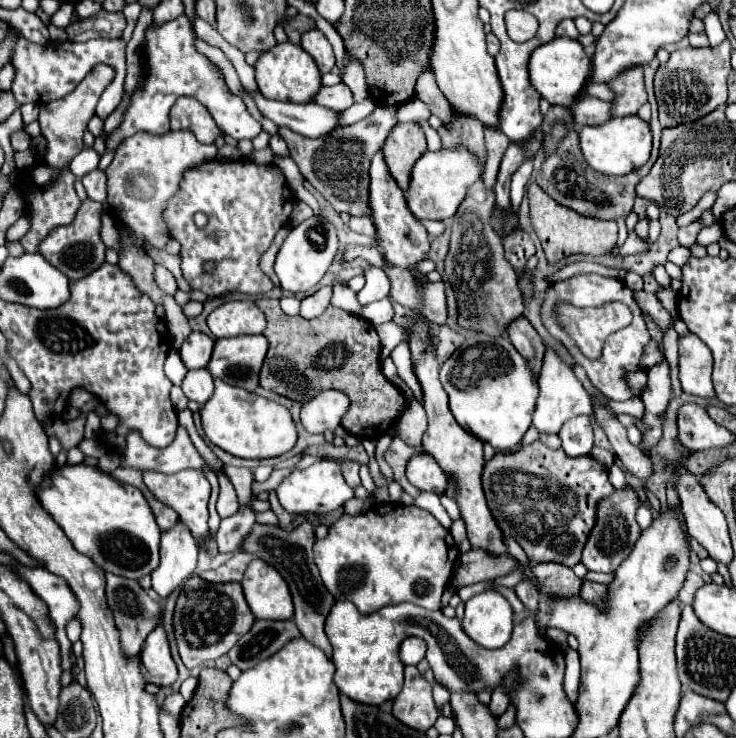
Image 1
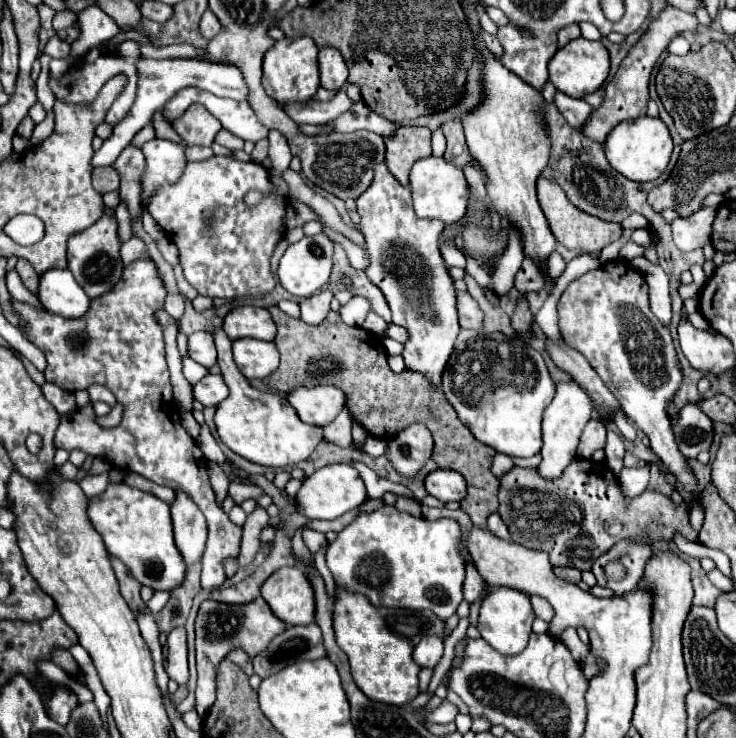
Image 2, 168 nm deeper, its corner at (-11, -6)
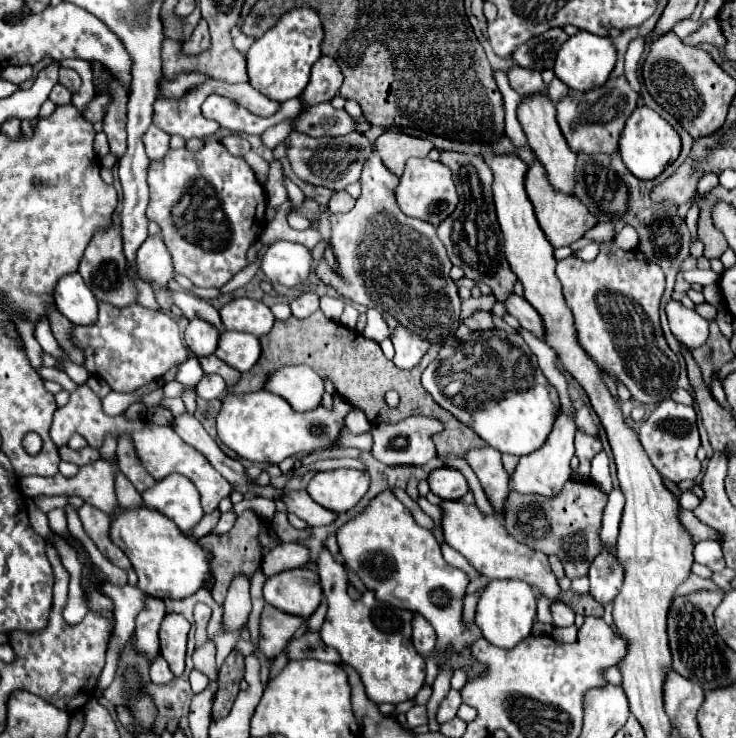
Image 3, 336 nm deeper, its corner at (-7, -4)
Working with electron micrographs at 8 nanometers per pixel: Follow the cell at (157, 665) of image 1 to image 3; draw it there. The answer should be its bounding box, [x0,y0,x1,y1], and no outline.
[159,615,189,677]

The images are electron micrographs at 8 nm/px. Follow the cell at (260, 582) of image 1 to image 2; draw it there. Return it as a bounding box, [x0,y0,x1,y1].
[261,567,315,625]

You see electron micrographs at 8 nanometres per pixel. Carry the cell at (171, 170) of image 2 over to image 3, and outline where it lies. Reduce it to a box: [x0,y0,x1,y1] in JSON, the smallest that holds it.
[143,125,169,161]

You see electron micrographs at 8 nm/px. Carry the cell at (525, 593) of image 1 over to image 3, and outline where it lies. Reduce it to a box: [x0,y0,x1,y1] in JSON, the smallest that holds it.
[551,603,575,627]

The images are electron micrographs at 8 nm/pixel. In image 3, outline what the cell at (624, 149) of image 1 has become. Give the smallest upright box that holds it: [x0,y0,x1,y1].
[619,105,681,179]

